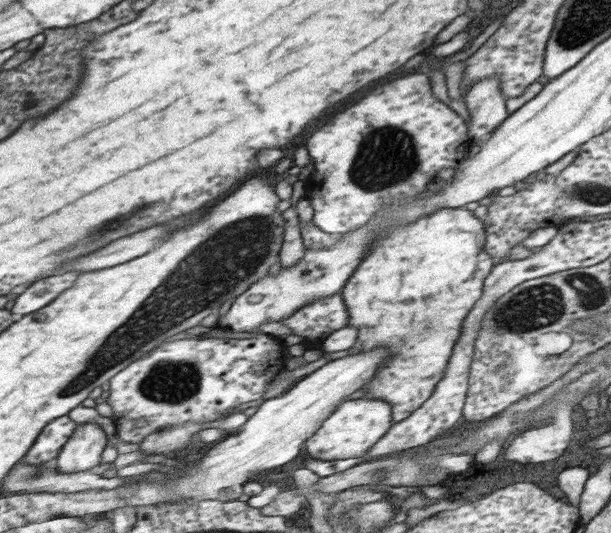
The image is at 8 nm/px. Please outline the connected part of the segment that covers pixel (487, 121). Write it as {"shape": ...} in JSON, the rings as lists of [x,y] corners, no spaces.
{"shape":[[[495,76],[468,86],[463,99],[469,115],[468,143],[478,146],[485,134],[490,134],[507,118],[506,99],[499,90],[499,80]]]}

